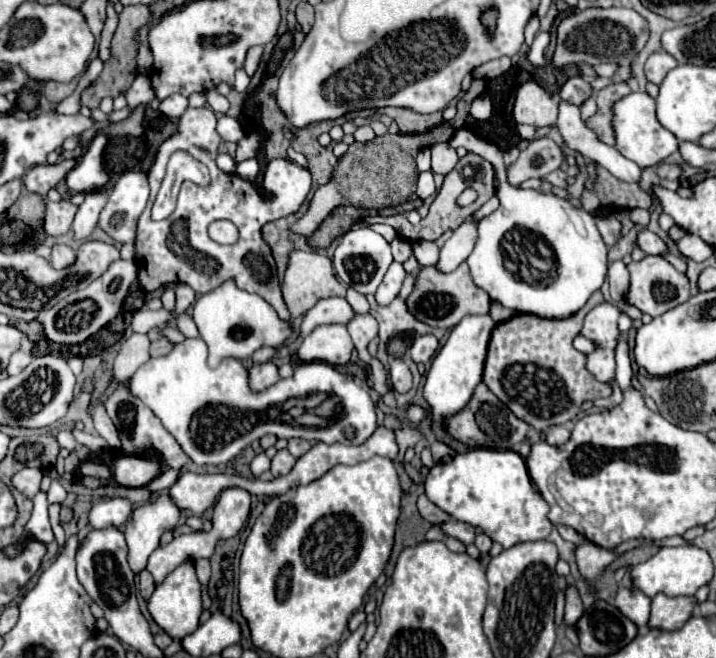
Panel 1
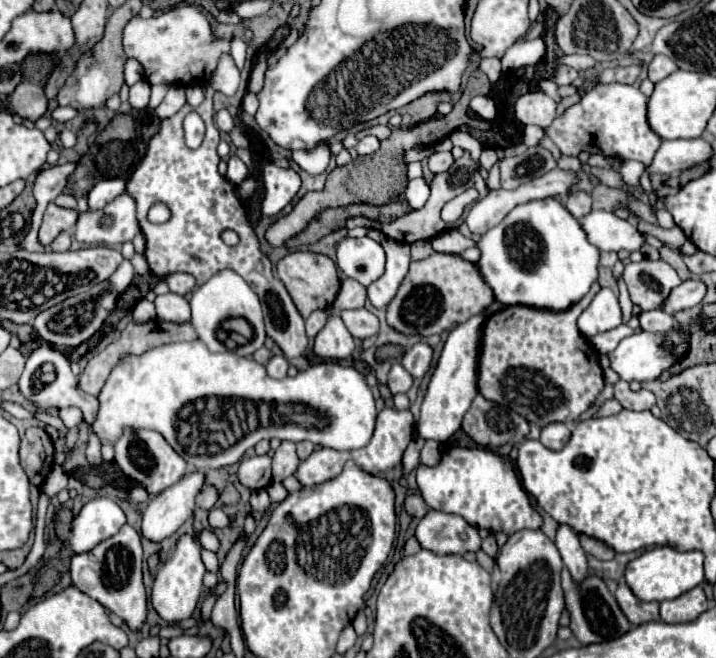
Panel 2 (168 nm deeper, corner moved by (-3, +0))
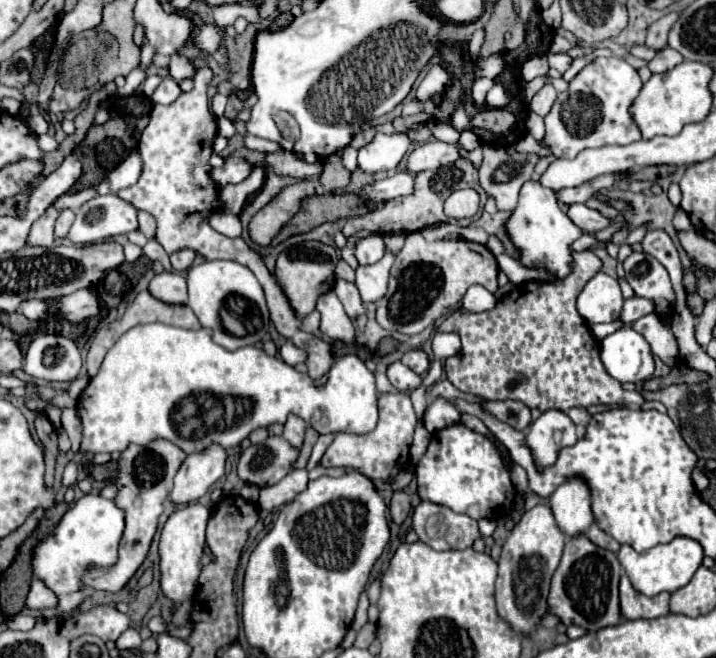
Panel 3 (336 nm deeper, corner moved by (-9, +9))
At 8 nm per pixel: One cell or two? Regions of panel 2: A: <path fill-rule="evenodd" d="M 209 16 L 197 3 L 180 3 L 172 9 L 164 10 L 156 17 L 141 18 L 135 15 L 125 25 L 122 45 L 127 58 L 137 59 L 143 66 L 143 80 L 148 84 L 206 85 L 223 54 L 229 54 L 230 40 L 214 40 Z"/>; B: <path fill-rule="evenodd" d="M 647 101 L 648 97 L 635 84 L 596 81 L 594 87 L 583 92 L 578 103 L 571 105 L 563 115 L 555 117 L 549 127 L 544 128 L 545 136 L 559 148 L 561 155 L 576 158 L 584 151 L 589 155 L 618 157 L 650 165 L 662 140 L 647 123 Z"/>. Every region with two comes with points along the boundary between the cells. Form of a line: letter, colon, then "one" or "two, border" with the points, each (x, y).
A: one
B: one

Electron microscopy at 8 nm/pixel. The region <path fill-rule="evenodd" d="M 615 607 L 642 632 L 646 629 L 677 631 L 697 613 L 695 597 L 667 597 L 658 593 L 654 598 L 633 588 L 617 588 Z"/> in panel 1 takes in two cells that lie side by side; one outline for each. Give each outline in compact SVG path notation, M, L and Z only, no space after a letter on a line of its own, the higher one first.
M617 588L618 592L613 598L615 607L622 615L630 619L642 632L647 629L651 611L651 597L642 591L633 588Z
M658 593L651 598L651 611L647 629L677 631L697 613L695 597L667 597Z

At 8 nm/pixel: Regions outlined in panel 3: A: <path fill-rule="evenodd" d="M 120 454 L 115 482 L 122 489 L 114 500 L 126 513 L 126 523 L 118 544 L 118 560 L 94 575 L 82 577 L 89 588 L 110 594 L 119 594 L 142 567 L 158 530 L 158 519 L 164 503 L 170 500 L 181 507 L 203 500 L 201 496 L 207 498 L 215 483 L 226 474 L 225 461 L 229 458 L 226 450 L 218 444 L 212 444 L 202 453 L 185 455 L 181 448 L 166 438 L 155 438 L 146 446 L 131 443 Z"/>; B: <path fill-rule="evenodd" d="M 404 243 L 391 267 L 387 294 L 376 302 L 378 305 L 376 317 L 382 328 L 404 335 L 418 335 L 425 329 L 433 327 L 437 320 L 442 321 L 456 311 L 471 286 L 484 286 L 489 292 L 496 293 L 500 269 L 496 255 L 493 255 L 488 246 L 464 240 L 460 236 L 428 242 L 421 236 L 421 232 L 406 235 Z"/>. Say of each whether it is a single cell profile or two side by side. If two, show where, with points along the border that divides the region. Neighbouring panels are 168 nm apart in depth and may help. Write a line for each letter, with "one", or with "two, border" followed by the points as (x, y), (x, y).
A: two, border (186, 455), (176, 471), (173, 487), (167, 496), (168, 499)
B: one

